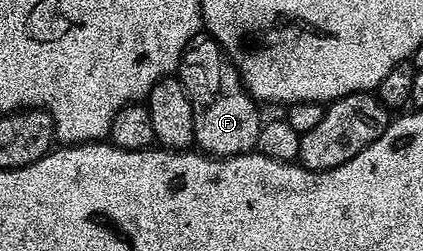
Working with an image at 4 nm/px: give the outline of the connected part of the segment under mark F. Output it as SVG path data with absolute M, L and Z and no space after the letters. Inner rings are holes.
M212 37L194 38L193 42L185 48L181 55L181 64L177 66L175 75L185 87L187 97L191 101L193 110L193 138L196 146L206 155L212 155L219 159L235 157L236 155L248 155L256 148L259 141L259 129L263 122L260 115L259 104L241 81L241 75L237 72L229 56Z

